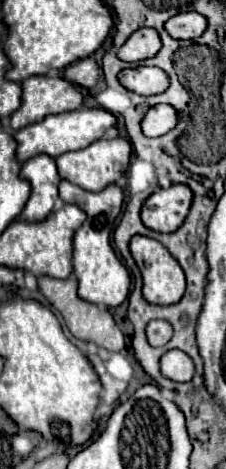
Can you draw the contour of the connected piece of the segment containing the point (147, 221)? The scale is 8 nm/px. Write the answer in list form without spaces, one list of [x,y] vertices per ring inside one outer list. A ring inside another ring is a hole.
[[[171,185],[169,189],[159,189],[143,203],[143,209],[141,209],[143,225],[159,233],[175,233],[187,219],[191,203],[193,203],[193,191],[187,185]]]

